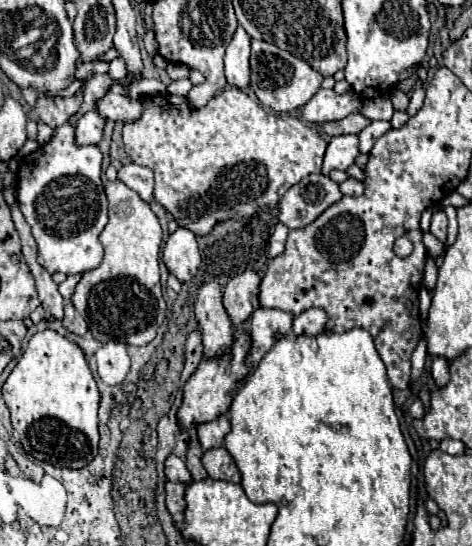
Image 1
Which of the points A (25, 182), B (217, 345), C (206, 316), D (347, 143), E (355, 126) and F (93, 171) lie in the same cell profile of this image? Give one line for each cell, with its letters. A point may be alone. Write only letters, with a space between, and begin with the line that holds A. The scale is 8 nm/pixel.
A F
B C
D
E

